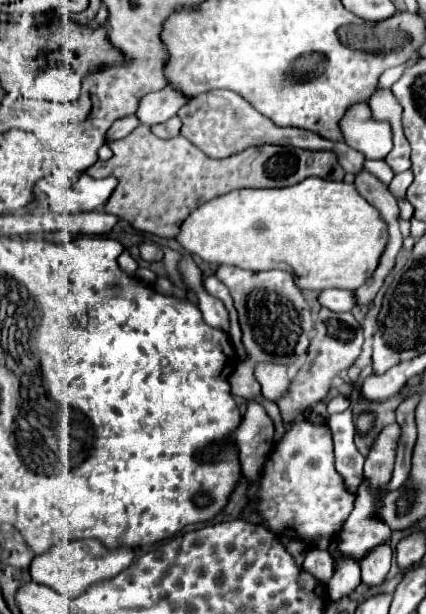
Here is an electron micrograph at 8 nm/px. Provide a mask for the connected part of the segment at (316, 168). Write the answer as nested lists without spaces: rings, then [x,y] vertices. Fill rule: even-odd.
[[[139,125],[127,137],[113,141],[109,147],[113,157],[109,161],[97,161],[91,165],[91,169],[85,171],[93,179],[111,175],[119,181],[103,209],[121,219],[127,219],[137,231],[147,231],[159,237],[175,237],[183,219],[197,205],[233,189],[289,187],[311,175],[329,181],[341,181],[345,175],[333,151],[261,145],[249,147],[227,159],[211,159],[181,135],[163,141],[155,137],[147,125]]]

